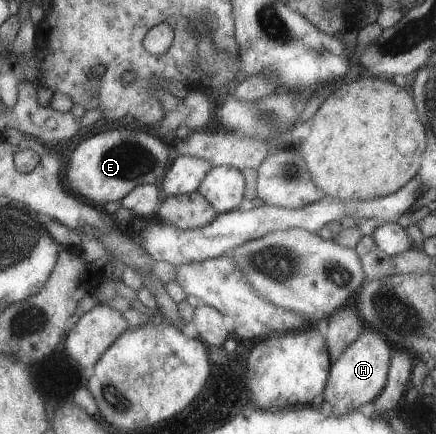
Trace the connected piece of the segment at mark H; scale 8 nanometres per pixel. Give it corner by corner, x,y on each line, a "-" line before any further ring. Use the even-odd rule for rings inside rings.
365,325
355,340
347,345
340,357
329,366
329,374
323,389
323,401
335,416
344,416
356,410
362,403
372,402
382,391
387,380
387,371
393,347
380,332

